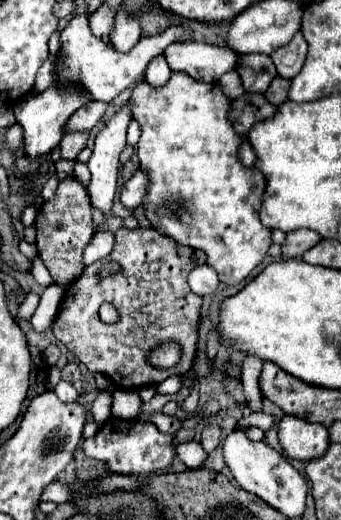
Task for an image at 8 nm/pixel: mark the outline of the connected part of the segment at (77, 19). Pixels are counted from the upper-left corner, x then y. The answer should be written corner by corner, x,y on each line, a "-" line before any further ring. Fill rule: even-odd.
74,16
68,26
62,30
60,34
60,52
58,58
54,62
56,66
56,74
58,74
58,82
72,82
72,84
80,84
84,86
86,92
90,92
92,100
102,100
102,102
110,102
114,100
120,92
124,92
126,88
134,86
136,80
142,76
146,64
160,56
168,44
180,40
184,34
184,28
180,26
172,26
168,30
164,30
158,36
146,36
140,40
140,44
136,44
136,48
128,54
120,54
116,52
110,44
102,42
100,38
96,38
90,32
88,26
88,18
86,16

